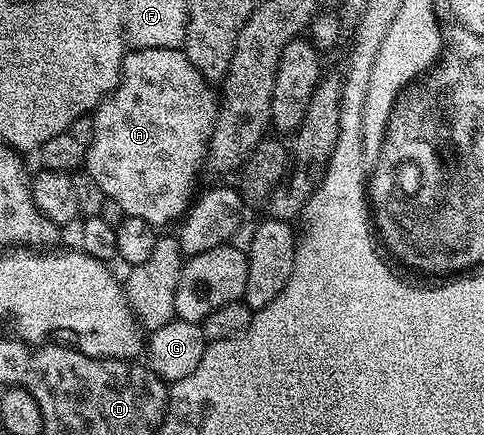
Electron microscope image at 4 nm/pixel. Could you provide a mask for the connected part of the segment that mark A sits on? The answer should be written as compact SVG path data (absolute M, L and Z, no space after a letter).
M136 48L124 55L119 84L93 113L93 142L85 165L104 197L120 204L124 216L145 218L145 222L156 226L174 225L191 207L191 191L199 180L199 171L205 168L215 116L219 113L217 92L211 88L214 87L180 49Z

